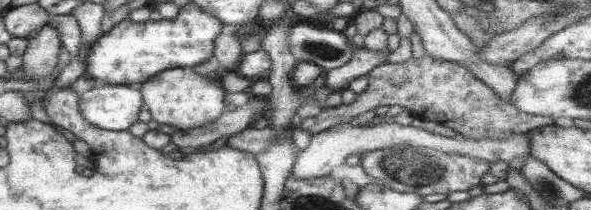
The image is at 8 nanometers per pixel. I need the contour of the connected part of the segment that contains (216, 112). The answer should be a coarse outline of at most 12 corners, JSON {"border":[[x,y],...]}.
{"border":[[170,68],[139,84],[170,134],[226,110],[217,79]]}

